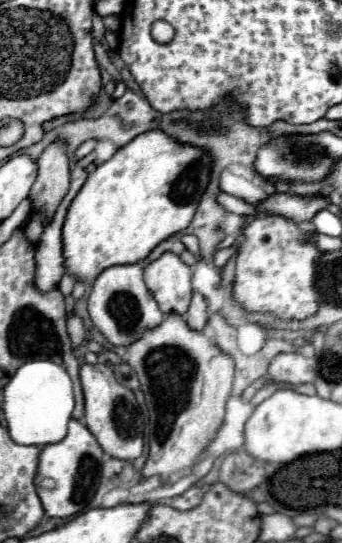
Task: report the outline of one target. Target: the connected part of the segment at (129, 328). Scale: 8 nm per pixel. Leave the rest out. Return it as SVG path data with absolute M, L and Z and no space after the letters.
M135 263L135 265L109 267L95 279L89 297L89 317L111 347L127 349L147 329L159 325L159 321L163 321L165 315L159 311L153 295L147 291L143 283L143 267Z

